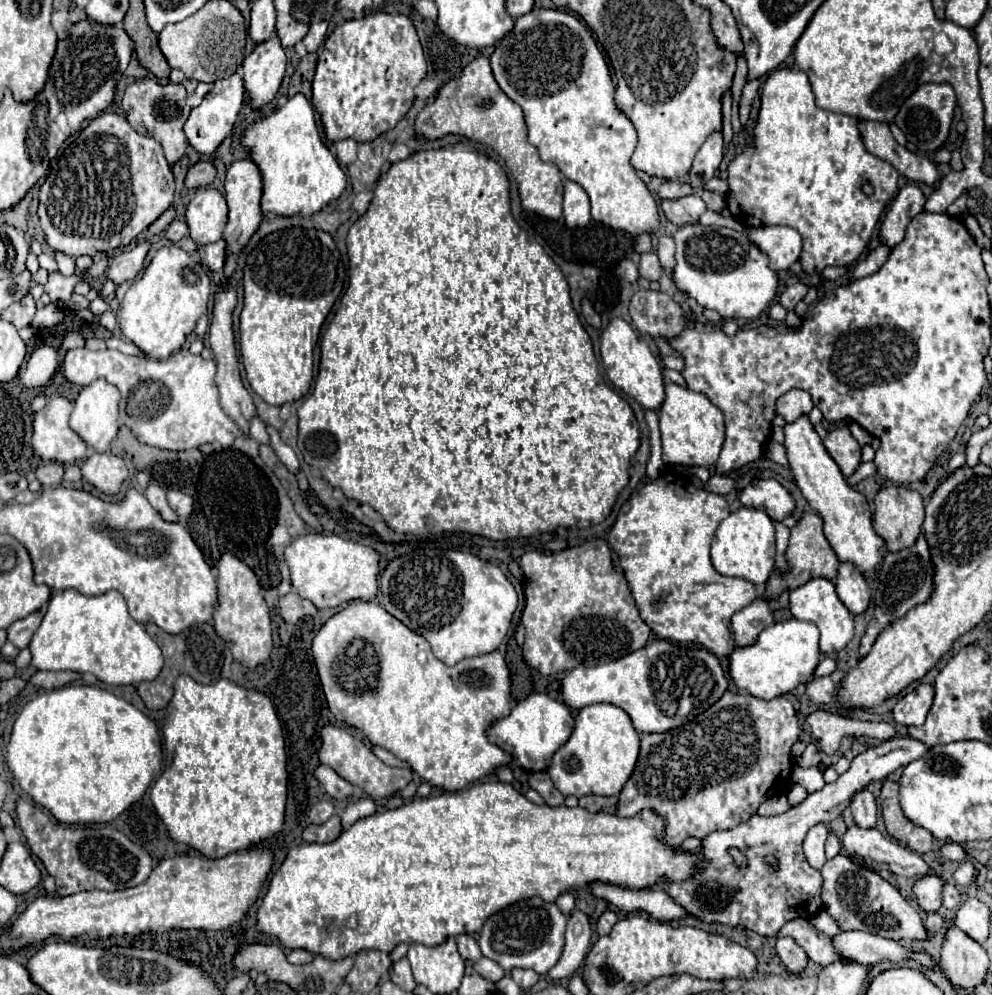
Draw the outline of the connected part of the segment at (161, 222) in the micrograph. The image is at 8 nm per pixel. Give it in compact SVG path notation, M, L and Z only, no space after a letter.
M170 207L168 211L164 211L164 213L162 213L162 215L160 215L160 217L158 217L158 219L156 219L152 225L150 225L150 229L146 231L146 235L148 235L148 237L158 235L160 231L164 231L164 229L166 229L166 227L172 223L172 219L174 219L174 217L176 217L176 211Z

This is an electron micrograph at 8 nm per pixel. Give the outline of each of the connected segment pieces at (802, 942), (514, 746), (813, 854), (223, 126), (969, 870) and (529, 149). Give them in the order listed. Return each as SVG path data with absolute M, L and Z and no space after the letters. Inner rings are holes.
M808 919L788 921L788 925L784 925L784 929L780 929L778 937L784 937L784 935L790 935L792 939L796 939L798 945L806 951L808 959L822 967L832 961L842 959L834 947L832 939L828 935L824 935L822 931L818 931Z
M532 693L524 701L520 701L510 711L510 715L494 721L488 727L486 735L490 743L498 745L512 757L508 765L510 769L522 767L526 771L546 771L552 761L552 755L568 741L572 729L574 729L574 719L570 715L570 709L562 701L550 699L546 693Z
M814 825L810 833L806 835L806 845L804 845L804 855L810 867L822 869L824 865L824 843L826 843L826 825Z
M234 73L230 79L220 79L214 83L212 91L202 99L202 103L196 109L192 109L188 121L184 123L186 139L196 153L212 155L220 147L220 143L232 133L234 121L242 109L242 101L244 101L244 85L240 75Z
M964 861L958 869L956 869L956 873L954 873L954 879L956 879L956 883L960 885L960 887L966 887L966 885L970 885L972 881L974 881L974 865L972 865L972 861Z
M484 55L472 59L464 69L460 79L450 79L436 93L436 99L424 107L414 123L414 131L424 135L428 141L442 139L446 135L462 135L498 153L512 177L518 183L518 195L526 211L538 213L548 219L558 219L562 215L562 175L554 163L544 163L538 157L534 145L526 139L526 125L522 119L522 109L510 101L492 77L490 63Z

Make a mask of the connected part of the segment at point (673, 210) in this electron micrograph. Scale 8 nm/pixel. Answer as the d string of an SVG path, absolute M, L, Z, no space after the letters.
M686 195L682 199L674 199L674 201L660 201L660 207L666 215L668 221L672 221L674 225L686 225L686 223L696 223L698 217L706 211L706 203L700 199L700 195Z

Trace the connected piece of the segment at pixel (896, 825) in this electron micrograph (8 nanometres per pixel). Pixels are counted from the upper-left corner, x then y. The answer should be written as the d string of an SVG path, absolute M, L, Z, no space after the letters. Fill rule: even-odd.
M884 781L882 785L882 817L886 823L886 831L892 839L900 841L900 845L916 851L916 853L926 853L932 849L932 835L912 823L900 809L898 805L898 783L896 781Z

